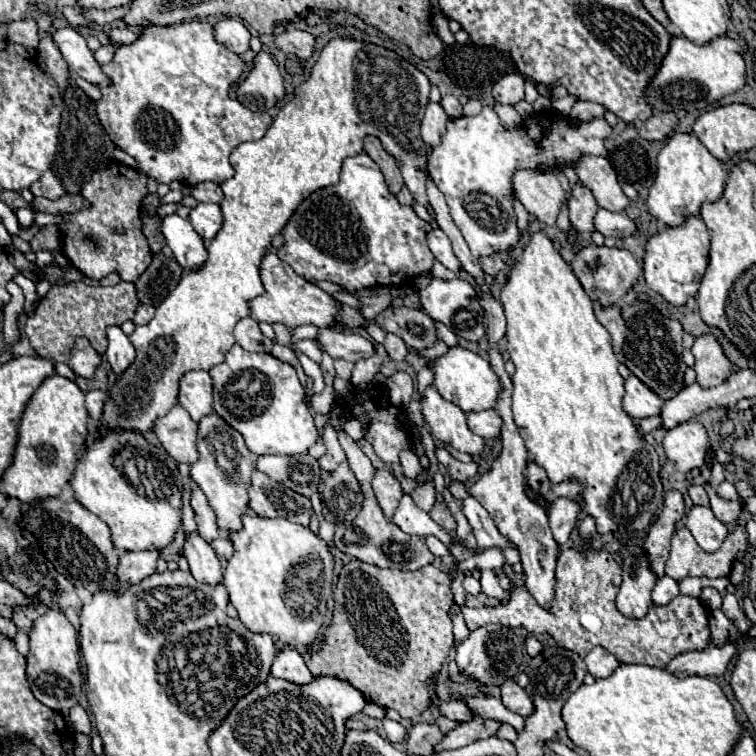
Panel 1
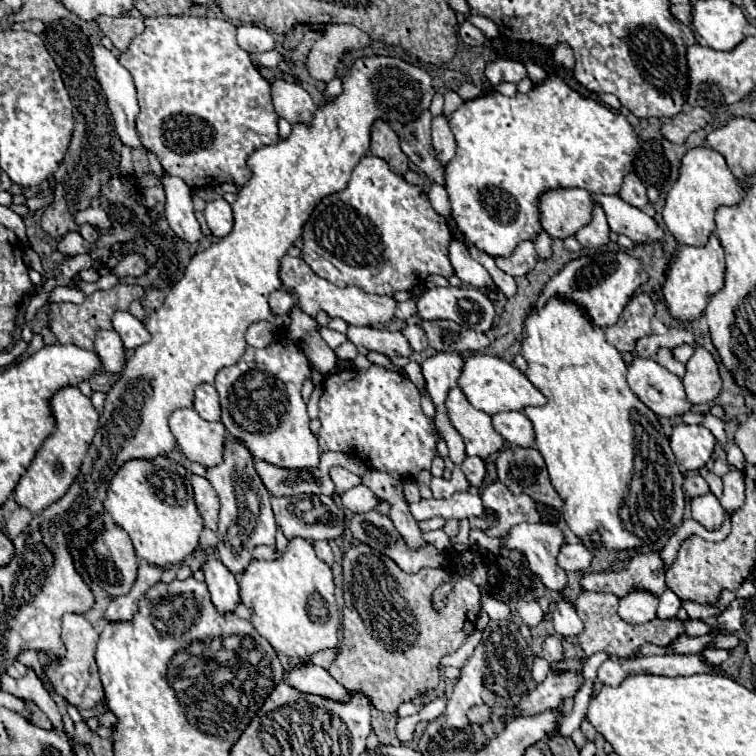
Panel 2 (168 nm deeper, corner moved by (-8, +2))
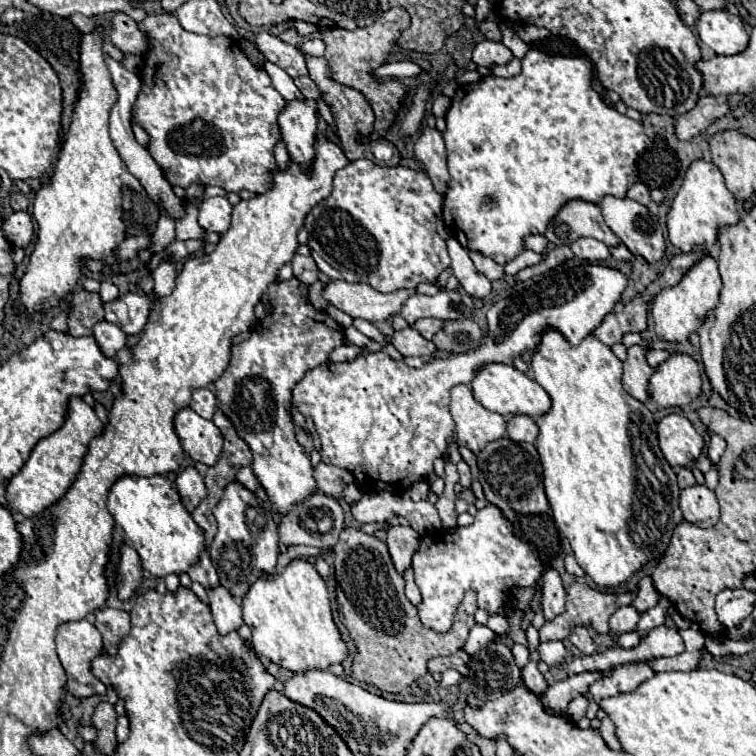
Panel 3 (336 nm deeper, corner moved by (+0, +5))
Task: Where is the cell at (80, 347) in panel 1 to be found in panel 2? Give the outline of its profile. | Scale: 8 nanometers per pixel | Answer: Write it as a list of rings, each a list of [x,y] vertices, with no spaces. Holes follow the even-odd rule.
[[[98,330],[94,350],[102,360],[104,372],[120,372],[126,360],[126,348],[116,330]]]

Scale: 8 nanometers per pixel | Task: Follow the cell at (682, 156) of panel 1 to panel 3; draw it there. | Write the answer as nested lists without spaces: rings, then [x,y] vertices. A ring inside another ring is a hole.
[[[696,159],[690,163],[684,183],[680,185],[676,197],[672,199],[670,211],[666,215],[666,227],[668,227],[668,239],[674,247],[678,247],[682,253],[706,253],[716,245],[718,239],[718,227],[720,225],[732,225],[740,219],[736,197],[728,191],[724,177],[720,175],[720,169],[712,161]]]

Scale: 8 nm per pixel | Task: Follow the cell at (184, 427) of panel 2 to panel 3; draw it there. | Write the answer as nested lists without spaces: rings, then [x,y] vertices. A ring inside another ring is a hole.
[[[190,407],[180,409],[174,415],[174,429],[180,437],[182,449],[204,465],[214,465],[222,453],[222,435],[218,427],[194,413]]]

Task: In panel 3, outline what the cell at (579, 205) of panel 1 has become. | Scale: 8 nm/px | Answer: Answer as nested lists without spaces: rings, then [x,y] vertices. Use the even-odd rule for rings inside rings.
[[[584,237],[584,239],[576,239],[570,249],[574,251],[576,257],[580,259],[586,259],[590,263],[598,263],[598,261],[604,261],[610,251],[608,251],[608,245],[606,243],[600,243],[598,239],[592,239],[592,237]]]

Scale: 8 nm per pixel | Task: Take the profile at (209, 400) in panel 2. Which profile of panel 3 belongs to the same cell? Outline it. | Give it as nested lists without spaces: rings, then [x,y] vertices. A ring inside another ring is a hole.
[[[196,389],[192,393],[192,403],[190,407],[204,419],[212,419],[216,409],[218,409],[218,403],[216,403],[216,395],[210,391],[210,389]]]

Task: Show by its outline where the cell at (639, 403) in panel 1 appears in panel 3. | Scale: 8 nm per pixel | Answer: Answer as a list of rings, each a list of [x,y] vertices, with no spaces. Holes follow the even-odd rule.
[[[632,345],[628,349],[628,359],[624,361],[624,373],[622,373],[622,385],[624,389],[636,397],[642,403],[648,403],[652,397],[648,395],[648,375],[652,375],[652,369],[646,361],[646,349],[640,345]]]

